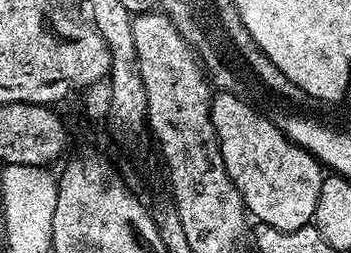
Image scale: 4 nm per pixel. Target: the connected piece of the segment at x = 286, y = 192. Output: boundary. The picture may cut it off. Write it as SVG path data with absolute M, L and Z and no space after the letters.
M224 92L214 93L211 120L215 124L217 139L221 142L223 164L227 168L235 188L243 196L246 211L257 222L266 222L271 224L271 228L280 230L303 228L312 223L313 213L319 204L319 188L323 177L322 163L293 142L276 121L268 122L260 113L264 114L243 99L237 99Z

